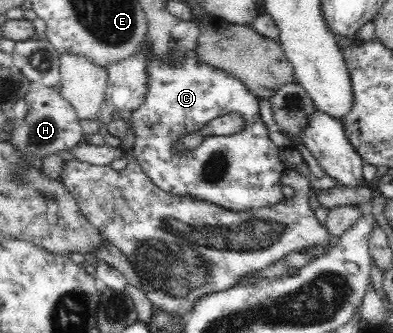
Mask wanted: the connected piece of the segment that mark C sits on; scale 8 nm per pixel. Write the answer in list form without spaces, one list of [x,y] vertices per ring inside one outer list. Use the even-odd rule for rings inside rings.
[[[188,52],[185,55],[185,62],[175,66],[170,66],[170,62],[162,60],[149,60],[149,64],[146,65],[144,89],[146,89],[144,103],[136,111],[130,112],[132,129],[136,134],[133,153],[142,172],[156,185],[156,188],[169,195],[198,199],[232,212],[272,207],[285,200],[283,185],[280,183],[281,175],[285,171],[279,159],[281,149],[272,143],[268,136],[269,131],[260,120],[258,99],[239,79],[224,73],[220,68],[204,63],[196,52]],[[232,113],[243,117],[245,126],[242,131],[227,136],[208,135],[194,150],[178,152],[175,143],[180,138],[192,132],[199,132],[217,117]]]

